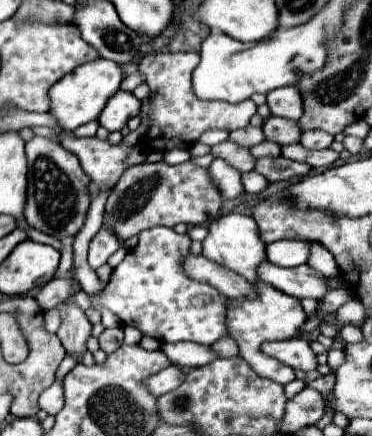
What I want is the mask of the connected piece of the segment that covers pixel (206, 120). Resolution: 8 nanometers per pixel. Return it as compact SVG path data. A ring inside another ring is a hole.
M158 52L146 54L138 70L150 86L148 96L148 130L144 134L146 146L158 152L168 152L174 148L190 148L198 142L200 134L212 128L220 130L236 130L248 126L250 118L256 114L256 104L252 100L244 100L240 104L230 104L222 100L200 100L192 90L192 72L200 62L200 54L196 52Z

